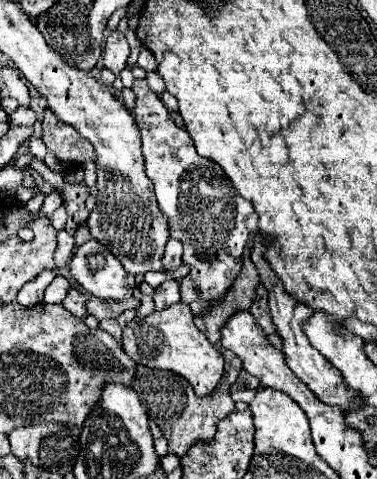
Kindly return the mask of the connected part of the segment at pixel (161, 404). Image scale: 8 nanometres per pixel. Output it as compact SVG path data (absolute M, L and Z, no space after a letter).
M220 347L220 351L226 359L224 375L222 375L218 387L212 393L208 393L206 397L198 397L192 389L192 385L184 377L178 377L176 373L150 369L150 367L142 367L142 365L136 369L134 391L138 393L148 417L154 419L160 425L160 429L164 431L164 437L168 439L169 444L168 454L172 453L182 458L184 453L188 453L188 449L194 445L194 441L198 441L198 439L208 441L210 437L214 437L216 423L234 411L230 387L234 385L238 373L242 369L242 361L238 355L226 351L224 347Z

